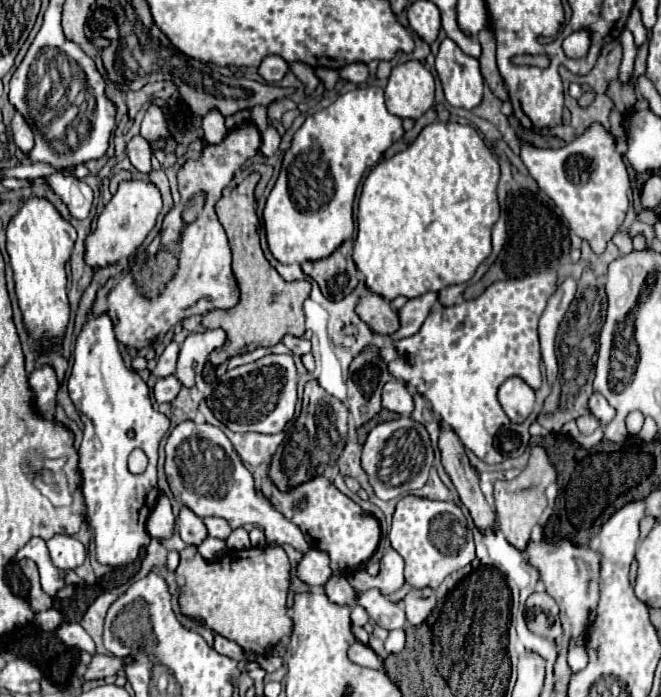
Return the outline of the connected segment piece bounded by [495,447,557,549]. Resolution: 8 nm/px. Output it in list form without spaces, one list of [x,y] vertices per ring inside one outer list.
[[[533,447],[529,453],[529,465],[521,471],[519,477],[511,481],[495,481],[495,509],[497,509],[497,523],[503,535],[511,545],[517,549],[525,549],[529,543],[529,535],[533,525],[539,521],[541,513],[547,507],[545,489],[557,479],[557,471],[551,465],[543,447]]]

